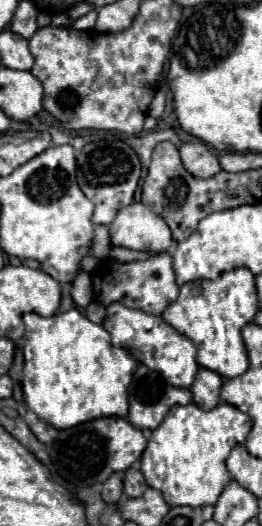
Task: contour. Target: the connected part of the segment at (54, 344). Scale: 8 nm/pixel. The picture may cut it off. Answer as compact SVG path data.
M76 308L48 318L38 314L24 314L22 320L25 325L22 390L28 410L32 410L40 420L58 430L72 428L80 422L88 422L102 416L124 418L128 414L128 386L138 364L132 358L130 350L116 348L110 342L110 334L100 324L90 322Z

